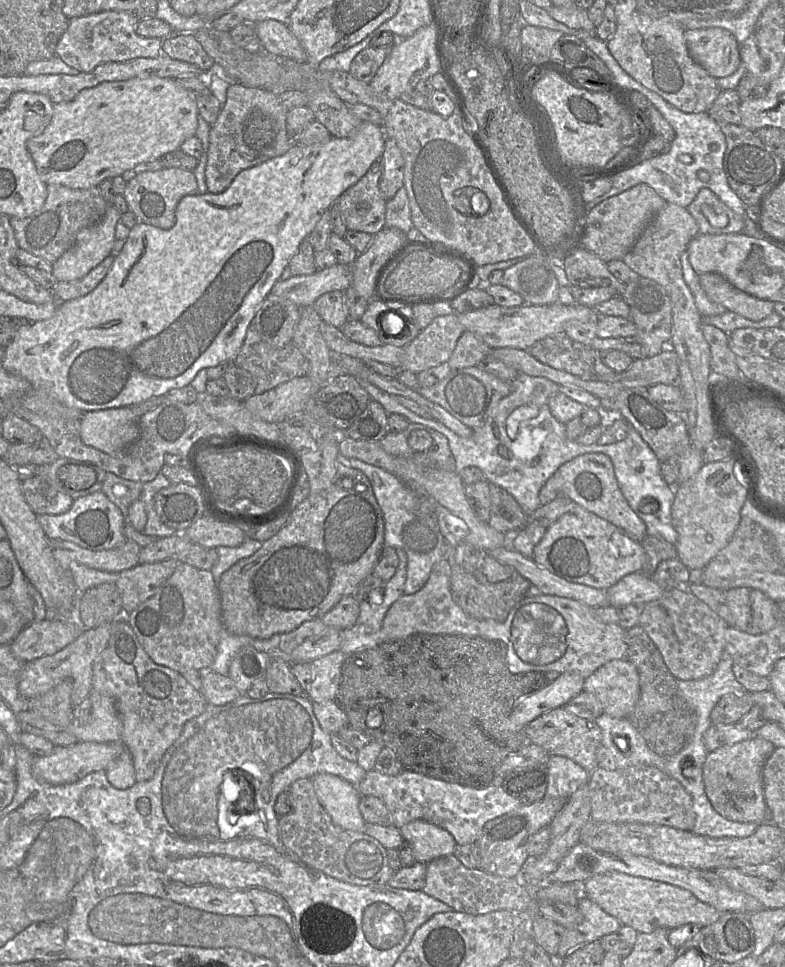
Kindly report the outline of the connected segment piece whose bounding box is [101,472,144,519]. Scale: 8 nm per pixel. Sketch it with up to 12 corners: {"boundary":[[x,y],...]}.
{"boundary":[[106,472],[101,492],[126,519],[142,482]]}

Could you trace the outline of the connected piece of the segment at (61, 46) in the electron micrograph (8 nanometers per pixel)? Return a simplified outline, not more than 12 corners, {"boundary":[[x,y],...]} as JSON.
{"boundary":[[134,12],[69,19],[56,55],[79,72],[162,54]]}

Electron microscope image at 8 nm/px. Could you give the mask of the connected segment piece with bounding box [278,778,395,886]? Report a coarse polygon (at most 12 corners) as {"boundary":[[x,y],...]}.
{"boundary":[[311,778],[289,788],[282,843],[301,864],[359,886],[394,875],[387,849],[335,825]]}

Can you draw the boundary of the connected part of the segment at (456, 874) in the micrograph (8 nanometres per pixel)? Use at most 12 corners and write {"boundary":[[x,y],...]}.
{"boundary":[[427,864],[422,891],[454,911],[521,913],[537,903],[520,878]]}

